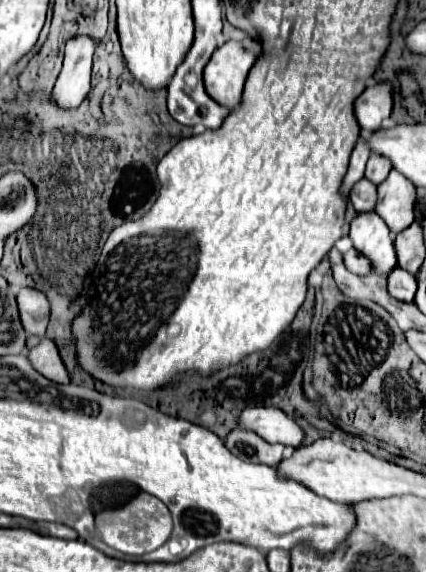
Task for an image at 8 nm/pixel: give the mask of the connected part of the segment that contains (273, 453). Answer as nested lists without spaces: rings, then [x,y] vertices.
[[[238,427],[226,437],[226,447],[242,461],[264,463],[264,465],[278,465],[288,453],[288,449],[284,445],[266,443],[264,439],[256,437],[254,433],[238,429]]]

